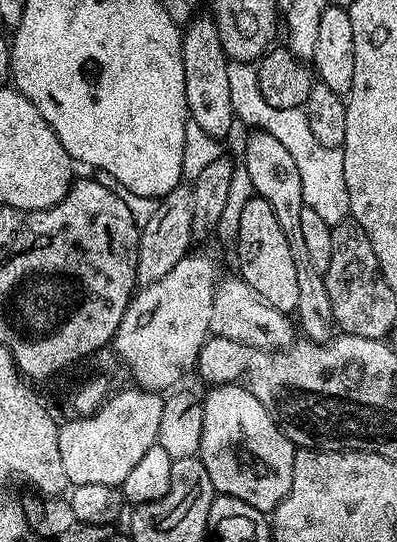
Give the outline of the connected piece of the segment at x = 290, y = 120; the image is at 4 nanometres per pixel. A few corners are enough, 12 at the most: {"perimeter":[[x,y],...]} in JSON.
{"perimeter":[[230,61],[234,119],[275,136],[303,200],[331,227],[350,217],[343,156],[302,107],[271,108],[251,62]]}

